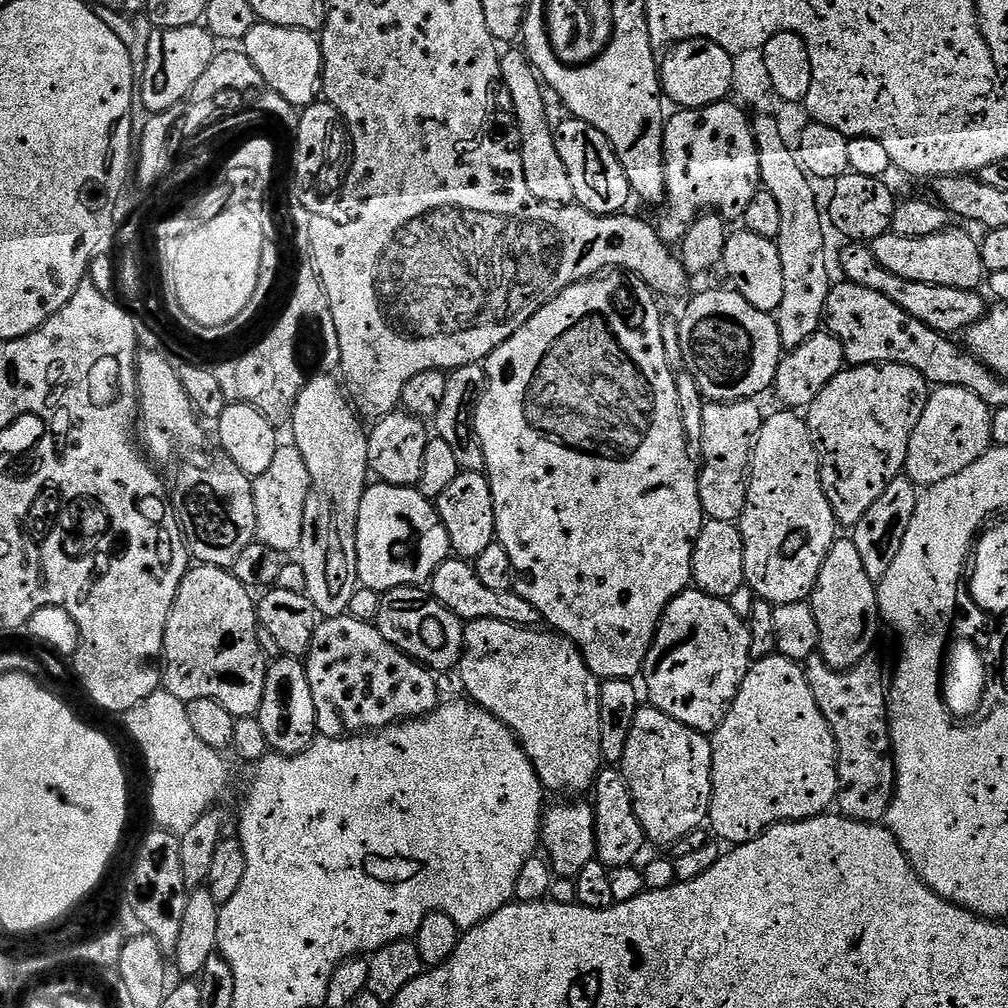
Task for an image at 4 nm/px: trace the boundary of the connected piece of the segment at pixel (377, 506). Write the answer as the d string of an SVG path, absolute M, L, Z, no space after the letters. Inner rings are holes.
M372 482L364 489L356 527L359 583L363 587L383 594L389 592L391 588L427 585L440 564L449 559L451 552L452 543L446 526L440 521L435 503L426 499L420 493L419 487L399 488L393 484Z

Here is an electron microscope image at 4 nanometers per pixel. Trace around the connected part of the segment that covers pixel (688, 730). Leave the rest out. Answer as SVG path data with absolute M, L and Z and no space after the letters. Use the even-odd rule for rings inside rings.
M642 706L636 711L634 726L630 726L630 734L622 741L622 748L624 748L622 771L624 776L628 779L628 785L632 791L632 801L636 803L636 816L644 828L645 837L647 837L651 843L653 840L656 844L672 844L675 840L680 840L683 836L690 835L700 823L705 823L705 821L708 820L708 808L712 805L712 741L705 733L694 731L690 726L686 726L682 722L670 718L662 710L651 706Z

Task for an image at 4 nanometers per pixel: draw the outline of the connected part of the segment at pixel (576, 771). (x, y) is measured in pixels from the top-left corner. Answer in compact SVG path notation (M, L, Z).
M467 621L464 624L464 655L458 665L460 680L479 707L491 712L512 729L520 747L527 751L529 760L542 774L543 783L549 789L591 789L600 773L600 755L605 748L600 739L601 681L589 670L580 649L567 636L552 630L540 631L508 621Z

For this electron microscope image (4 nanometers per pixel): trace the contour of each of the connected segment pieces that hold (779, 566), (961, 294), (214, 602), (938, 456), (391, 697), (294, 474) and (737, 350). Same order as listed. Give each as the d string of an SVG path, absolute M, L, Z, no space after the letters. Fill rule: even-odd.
M779 411L773 416L763 417L756 443L752 445L748 501L738 521L744 543L747 587L752 587L759 599L767 600L773 606L805 602L811 597L828 551L838 539L836 515L820 481L820 455L816 453L816 442L808 428L808 421L795 411Z
M852 242L847 245L849 248L840 256L840 264L849 281L860 287L882 294L894 306L901 308L907 316L912 316L918 322L925 324L928 328L941 334L952 334L950 332L963 333L965 330L977 324L984 316L986 305L976 290L967 288L951 288L950 286L938 286L937 284L923 284L906 278L898 278L898 274L890 274L876 261L871 247L861 246Z
M215 563L189 567L178 586L164 631L164 688L176 702L210 698L237 718L256 716L263 702L270 663L258 640L257 601L254 596L252 600L250 588L232 570L216 567Z
M958 386L937 387L924 403L918 426L908 443L908 457L904 463L908 479L917 486L937 484L982 458L982 454L993 447L992 414L993 409L970 390Z
M345 614L343 616L329 616L321 619L320 624L314 632L312 645L308 647L306 667L310 690L313 691L314 710L316 711L316 730L320 736L339 736L343 738L345 736L364 734L369 730L389 728L390 725L399 724L405 720L423 718L427 716L429 712L436 711L442 700L439 690L436 689L437 677L433 675L429 669L425 668L424 665L419 664L416 660L412 660L406 653L398 651L398 649L388 642L382 633L380 633L380 629L376 627L375 623L367 620L359 620L350 614Z
M281 447L274 454L274 462L270 462L270 470L266 474L252 480L254 494L254 510L256 511L256 540L261 544L292 554L297 551L300 537L304 534L304 503L312 480L304 460L295 447Z
M725 288L698 293L689 302L684 316L679 317L684 368L696 377L700 392L708 402L731 402L759 397L759 392L764 392L767 388L769 391L775 385L776 371L782 359L780 331L775 315L750 306L750 302L746 302L740 292Z

